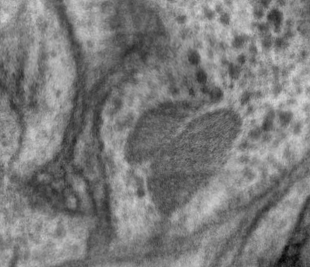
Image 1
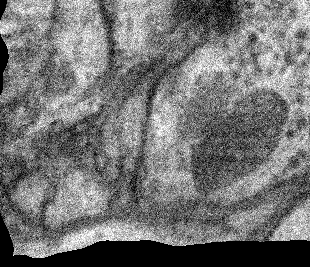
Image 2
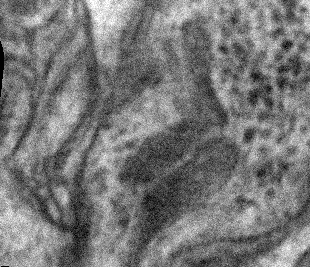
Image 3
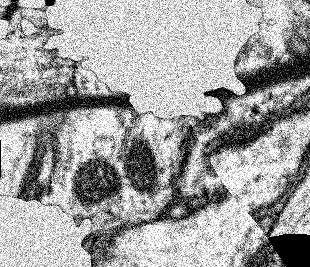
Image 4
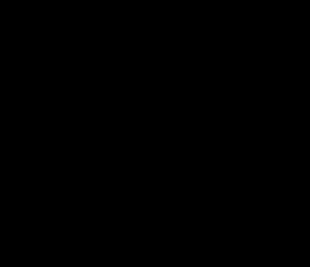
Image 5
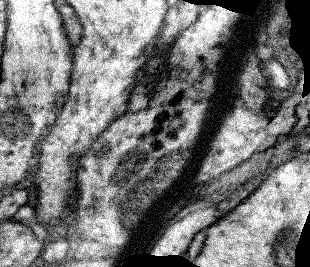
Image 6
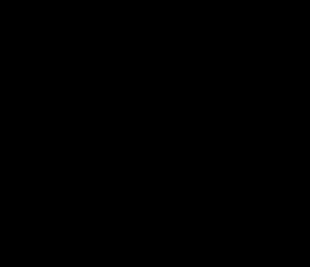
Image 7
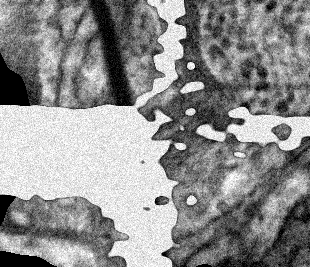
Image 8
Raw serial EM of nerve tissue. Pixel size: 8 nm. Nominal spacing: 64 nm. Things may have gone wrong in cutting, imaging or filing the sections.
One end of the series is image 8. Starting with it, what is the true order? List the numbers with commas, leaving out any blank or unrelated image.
8, 3, 1, 2, 6, 4

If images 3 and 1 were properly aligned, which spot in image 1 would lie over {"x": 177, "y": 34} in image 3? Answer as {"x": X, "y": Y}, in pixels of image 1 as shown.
{"x": 163, "y": 3}

